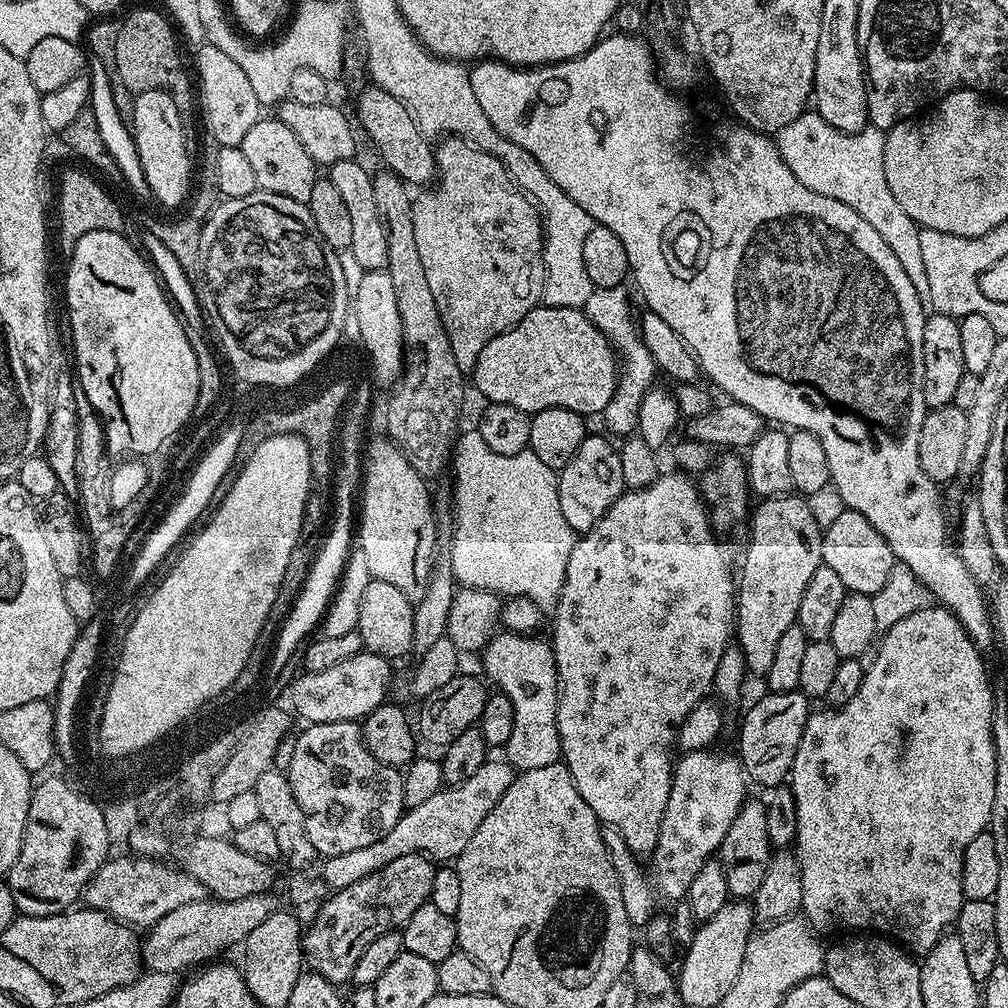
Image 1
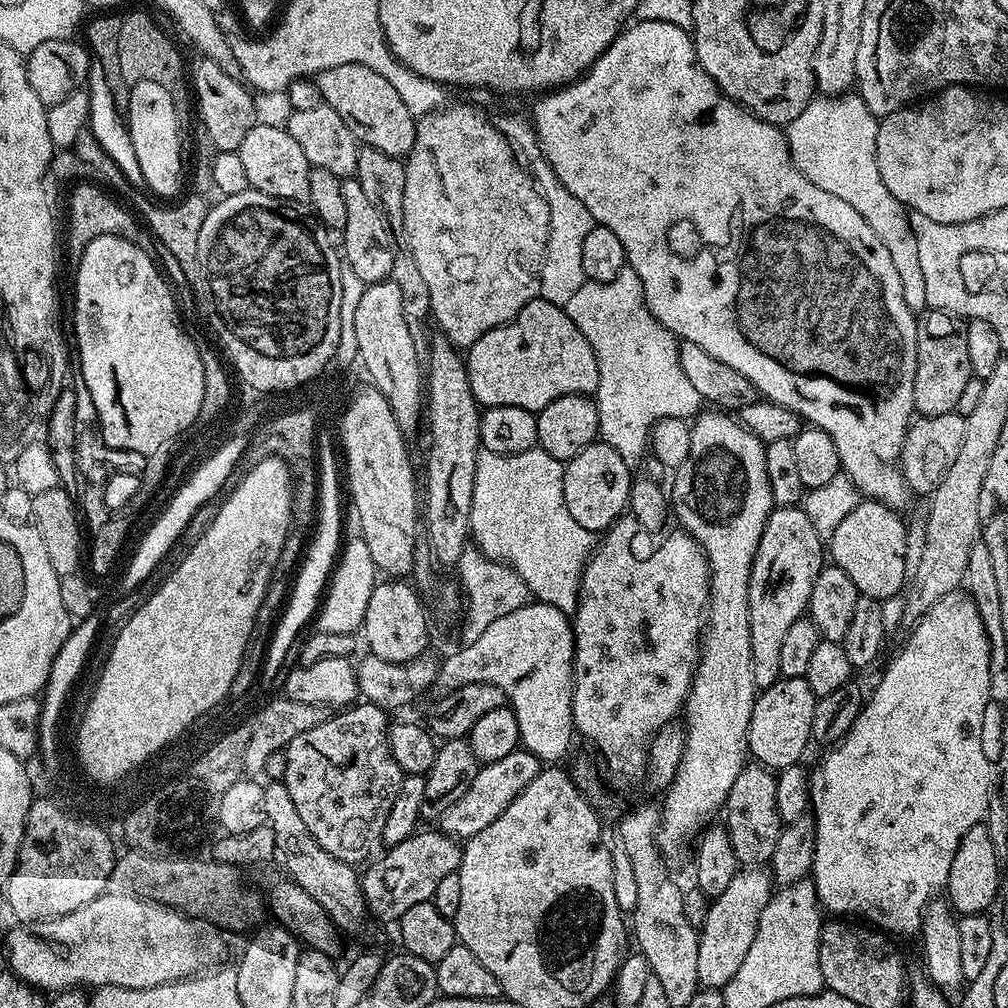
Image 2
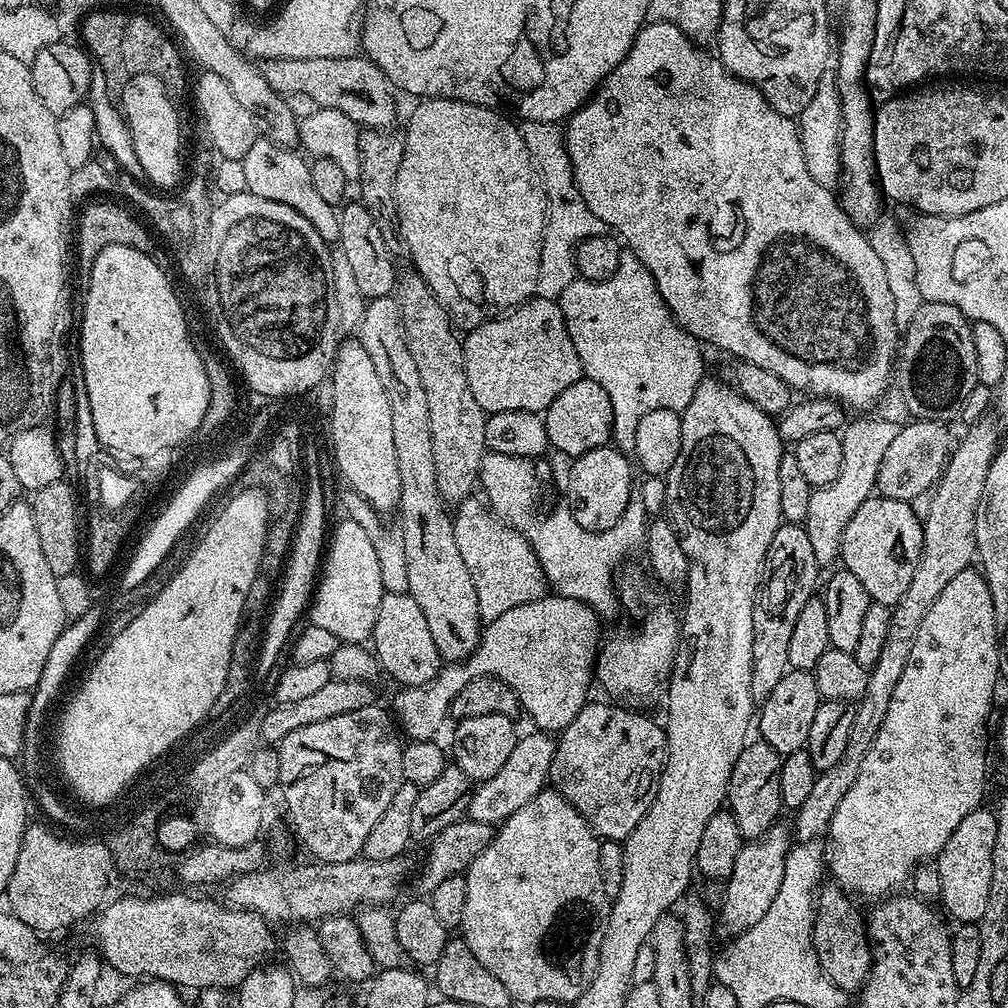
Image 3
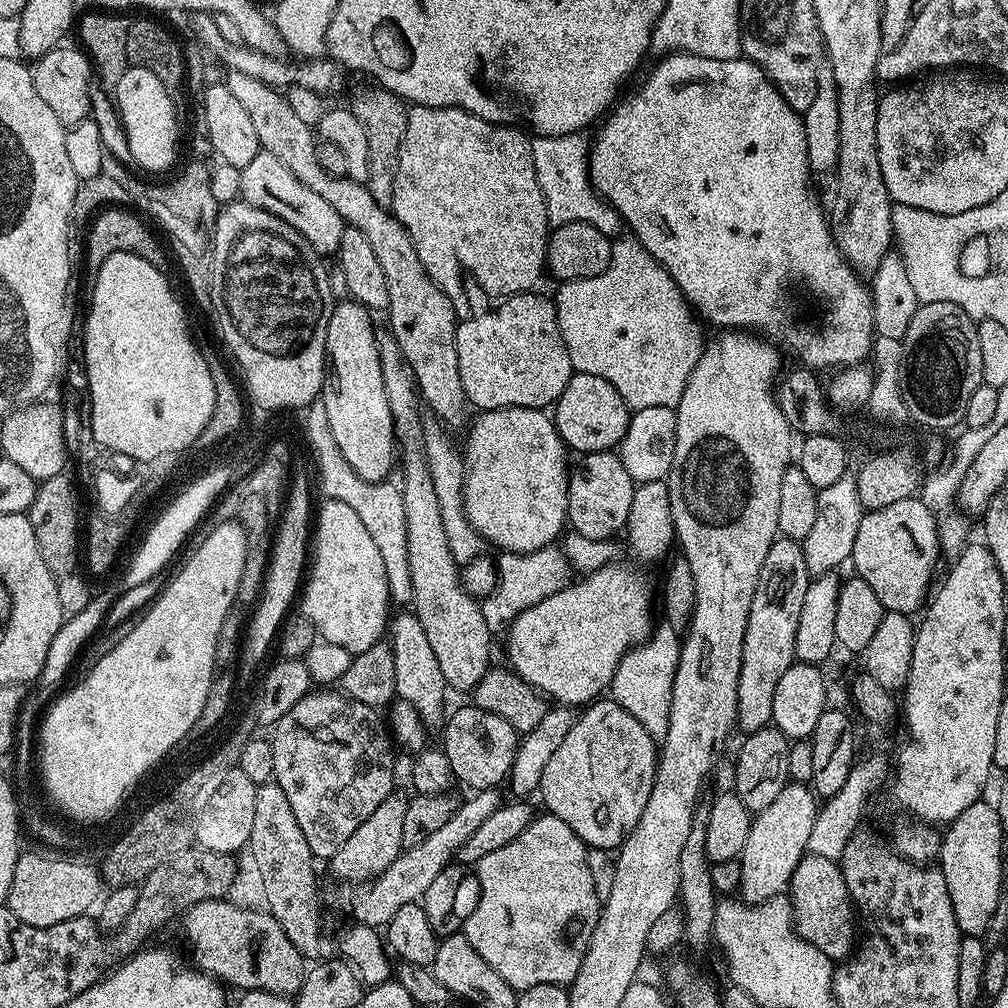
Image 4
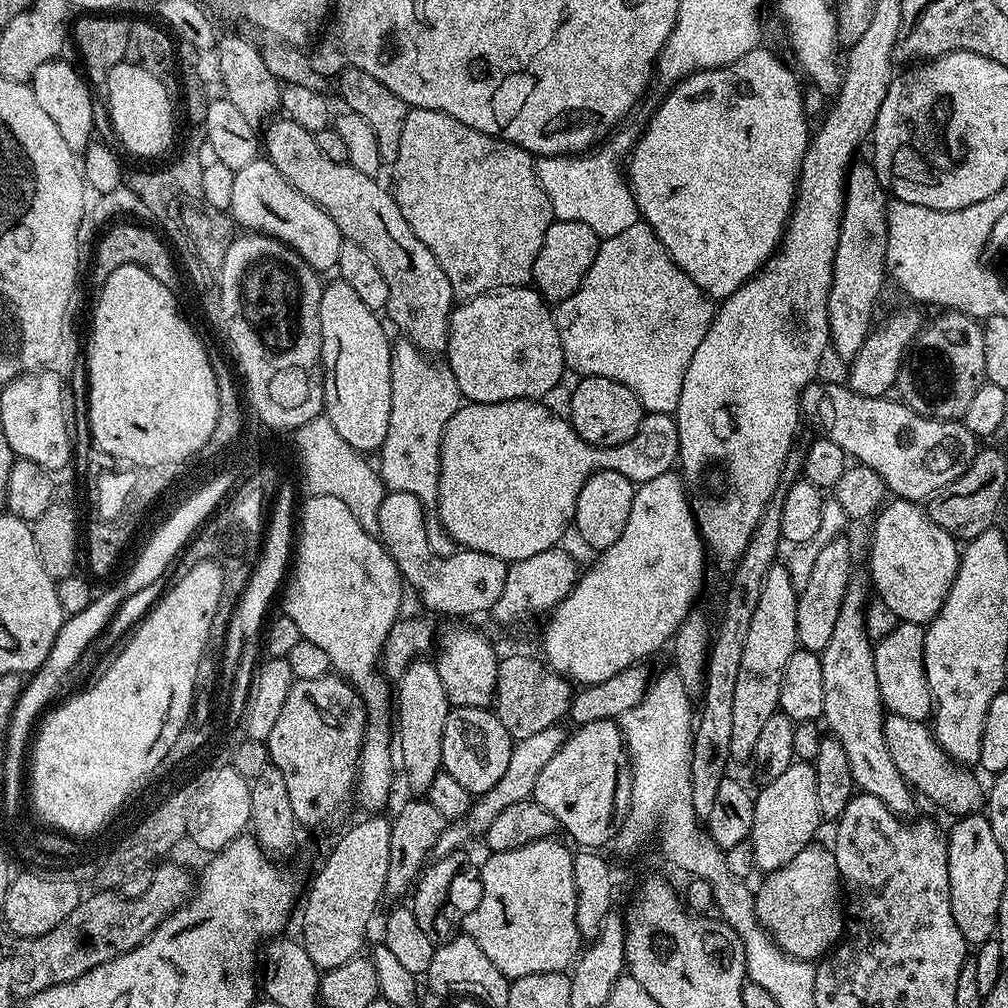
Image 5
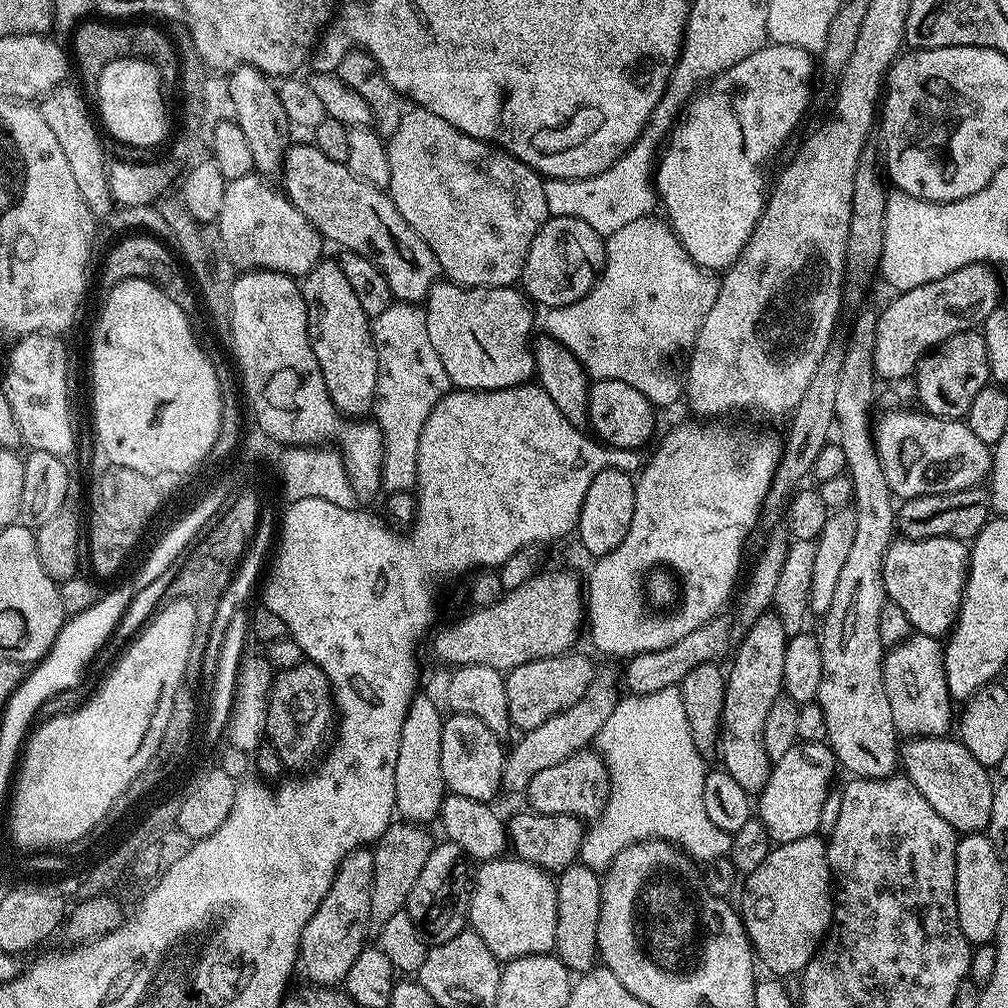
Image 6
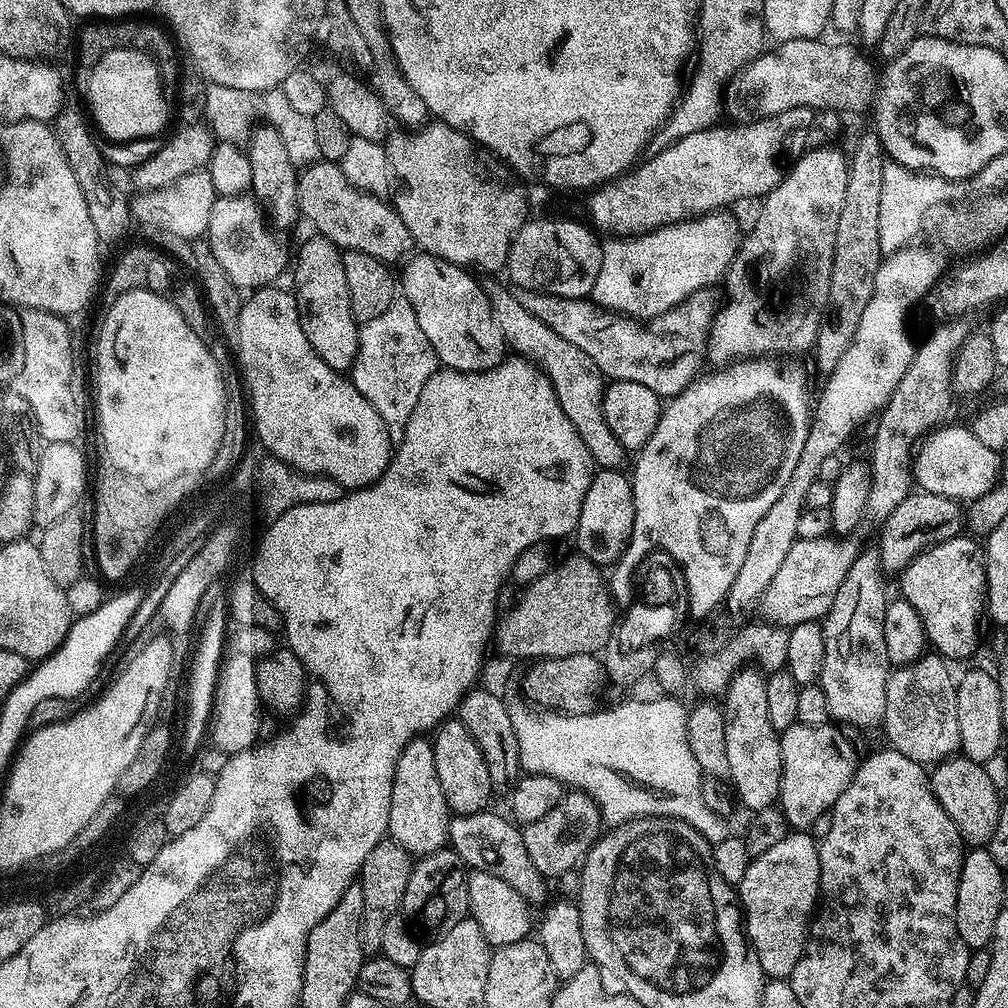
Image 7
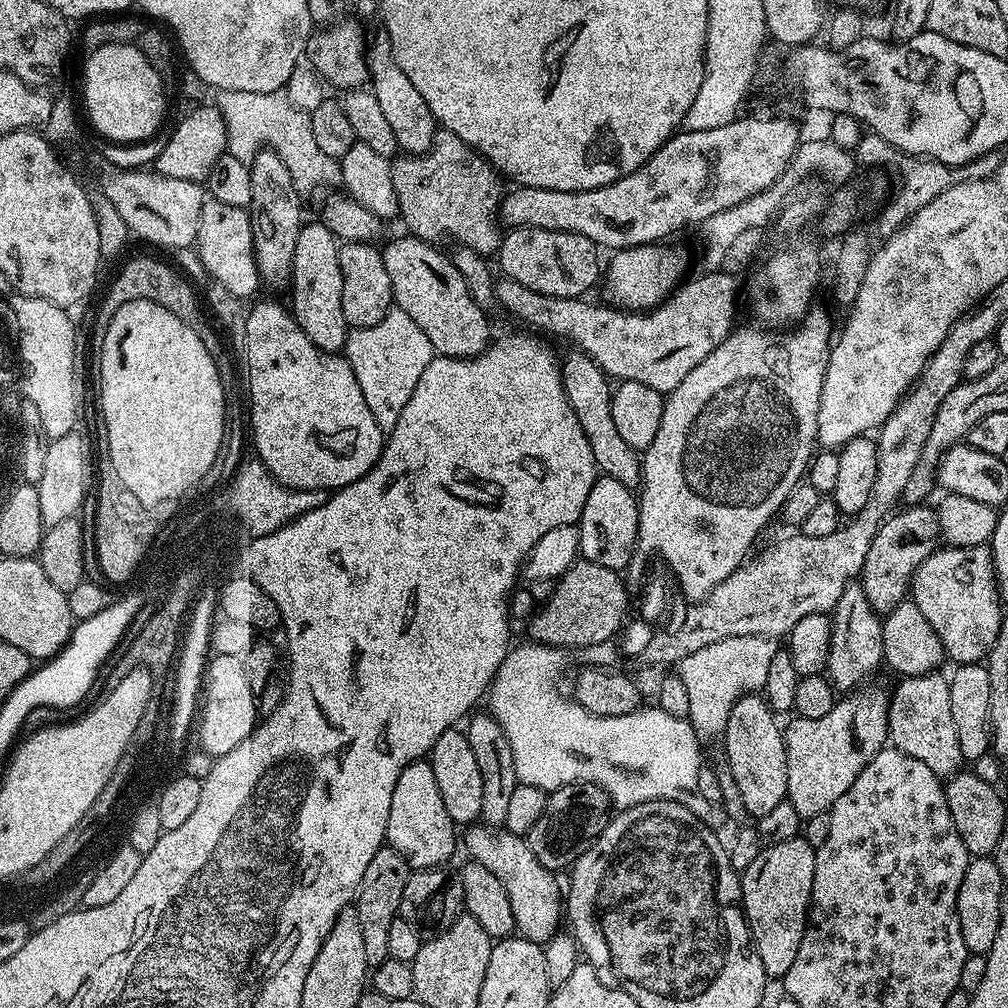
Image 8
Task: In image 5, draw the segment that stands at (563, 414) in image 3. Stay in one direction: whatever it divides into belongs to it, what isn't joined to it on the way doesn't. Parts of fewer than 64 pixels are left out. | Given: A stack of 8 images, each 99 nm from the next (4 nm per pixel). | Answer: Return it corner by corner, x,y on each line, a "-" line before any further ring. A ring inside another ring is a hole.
586,376
575,382
576,389
572,392
567,415
570,417
572,429
593,448
609,448
622,442
630,442
630,438
640,432
640,424
646,413
634,390
622,386
622,382
597,376

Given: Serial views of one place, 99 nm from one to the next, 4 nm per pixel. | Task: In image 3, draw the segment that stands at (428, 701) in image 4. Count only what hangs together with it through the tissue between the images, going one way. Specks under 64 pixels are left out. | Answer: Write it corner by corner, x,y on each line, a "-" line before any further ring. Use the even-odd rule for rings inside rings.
407,592
384,593
378,606
378,618
374,622
370,644
386,676
388,672
390,679
397,680
397,685
405,688
430,682
442,667
438,646
434,646
434,637
430,635
426,618
422,615
418,602
414,602
414,598

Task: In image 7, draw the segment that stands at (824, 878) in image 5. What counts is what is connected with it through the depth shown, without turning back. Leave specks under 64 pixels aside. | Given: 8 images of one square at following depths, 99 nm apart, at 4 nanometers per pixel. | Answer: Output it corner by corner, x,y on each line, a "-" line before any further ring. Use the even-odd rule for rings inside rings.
804,830
789,831
786,838
782,838
782,842
778,842
771,848
766,850
766,854
758,854
751,857
748,861
748,869
746,870
746,878
742,878
742,882
738,886
738,903
742,909
742,919
746,929
746,935
750,947
758,954
758,962
762,966
765,977
773,980
788,980
791,977
794,966
798,966
798,962
804,953
804,947
808,944
810,935
810,925
814,919
814,913
818,908
818,901
820,898
820,845
818,841

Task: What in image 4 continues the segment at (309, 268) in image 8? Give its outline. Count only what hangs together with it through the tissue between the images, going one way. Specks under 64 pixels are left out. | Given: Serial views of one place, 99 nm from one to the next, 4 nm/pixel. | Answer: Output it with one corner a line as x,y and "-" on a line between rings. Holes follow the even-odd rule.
344,298
341,304
339,301
333,307
330,314
330,326
326,330
326,350
324,351
326,371
322,389
322,403
326,406
326,418
330,422
331,433
334,434
334,439
338,442
338,449
341,450
342,456
346,458
346,462
353,467
358,477
365,479
368,483
378,483
380,481
387,481
392,476
390,475
392,472
392,451
397,451
398,445
396,442
396,431
392,425
390,402
386,402
386,386
382,386
382,362
378,358
378,346
376,345
378,328
372,325
372,319
374,319
373,313
369,309
364,308
358,301
351,298

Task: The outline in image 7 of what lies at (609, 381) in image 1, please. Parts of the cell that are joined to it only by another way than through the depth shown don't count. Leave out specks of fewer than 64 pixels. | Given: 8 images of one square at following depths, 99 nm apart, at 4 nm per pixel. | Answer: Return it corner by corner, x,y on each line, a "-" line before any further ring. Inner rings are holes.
427,254
413,255
406,267
408,269
404,272
404,280
402,276
403,299
414,306
414,314
418,314
418,326
422,326
426,338
430,338
430,346
434,346
436,359
445,369
453,372
491,372
504,363
506,343
502,330
491,313
491,302
485,292
485,285
481,282
479,284
476,281
479,279
469,269

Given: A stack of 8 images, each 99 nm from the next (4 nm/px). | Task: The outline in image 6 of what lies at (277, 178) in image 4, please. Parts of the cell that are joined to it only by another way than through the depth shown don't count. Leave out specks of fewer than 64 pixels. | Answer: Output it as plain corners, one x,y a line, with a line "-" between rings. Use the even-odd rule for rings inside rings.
259,174
253,175
251,178
234,178
225,183
222,210
218,221
222,234
222,246
226,246
228,260
237,269
265,268
293,278
303,278
315,264
320,263
325,255
326,241
320,231
288,201
288,197
284,195
283,191
277,185
275,188
272,184
275,183
271,179

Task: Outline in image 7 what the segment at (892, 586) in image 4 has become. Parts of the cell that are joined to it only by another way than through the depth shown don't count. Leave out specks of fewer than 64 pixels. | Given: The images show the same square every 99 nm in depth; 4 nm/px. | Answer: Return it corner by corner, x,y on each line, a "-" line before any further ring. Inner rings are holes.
961,534
919,552
899,573
899,595
922,618
928,644
949,662
964,660
980,640
980,612
986,608
984,548

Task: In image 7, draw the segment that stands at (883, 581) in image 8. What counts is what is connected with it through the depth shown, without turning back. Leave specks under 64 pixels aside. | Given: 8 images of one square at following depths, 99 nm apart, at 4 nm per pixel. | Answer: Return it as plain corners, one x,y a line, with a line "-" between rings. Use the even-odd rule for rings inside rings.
912,490
898,506
894,507
894,510
890,511
889,516
882,520
878,551
885,573
899,573
919,552
961,535
965,528
964,512
960,508
963,507
959,500

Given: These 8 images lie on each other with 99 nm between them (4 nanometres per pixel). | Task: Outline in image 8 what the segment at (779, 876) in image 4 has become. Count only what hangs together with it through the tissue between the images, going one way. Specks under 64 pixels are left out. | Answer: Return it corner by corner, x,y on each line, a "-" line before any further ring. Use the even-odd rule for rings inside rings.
861,687
859,690
853,691
851,694
845,695
843,698
837,699
836,704
830,710
830,714
824,715
822,718
802,718
796,716
789,722
788,728
783,729
784,745
786,746
786,778
788,779
788,794
786,799
794,806
794,810
798,810
798,814
802,818
813,816
814,814
822,814
831,809
834,802
838,802
838,798
842,798
842,794
846,794
846,790
850,790
850,786
854,786
854,778
868,765
870,761
880,752
881,748
889,743
888,739
888,701
890,699
889,689
884,688
868,688

